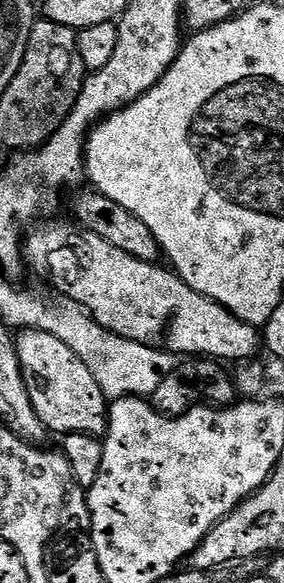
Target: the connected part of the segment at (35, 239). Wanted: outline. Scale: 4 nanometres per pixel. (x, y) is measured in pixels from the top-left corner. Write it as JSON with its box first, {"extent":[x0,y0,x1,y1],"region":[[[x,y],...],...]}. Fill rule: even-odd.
{"extent":[22,222,262,364],"region":[[[48,222],[45,226],[37,225],[32,235],[25,237],[22,242],[22,254],[28,262],[32,265],[32,270],[40,278],[45,278],[50,285],[53,286],[57,295],[74,300],[78,304],[82,304],[82,308],[86,308],[92,319],[99,324],[103,330],[109,330],[112,334],[122,336],[126,340],[134,340],[135,342],[147,342],[149,344],[160,344],[164,338],[164,333],[168,333],[168,342],[166,342],[167,349],[171,350],[177,356],[199,356],[201,358],[210,358],[219,360],[221,363],[229,364],[228,362],[236,362],[235,364],[244,364],[249,360],[257,357],[256,353],[261,353],[262,350],[262,334],[257,327],[246,324],[242,320],[238,320],[238,316],[234,316],[226,308],[222,308],[222,304],[218,304],[214,300],[210,300],[206,296],[202,296],[198,292],[194,292],[194,288],[190,288],[190,284],[186,284],[180,279],[180,275],[173,272],[171,269],[165,268],[163,270],[160,264],[156,262],[143,262],[134,256],[130,256],[130,252],[122,252],[122,248],[114,248],[114,244],[109,244],[107,240],[102,240],[102,236],[98,236],[94,232],[85,230],[79,225],[68,222]]]}

